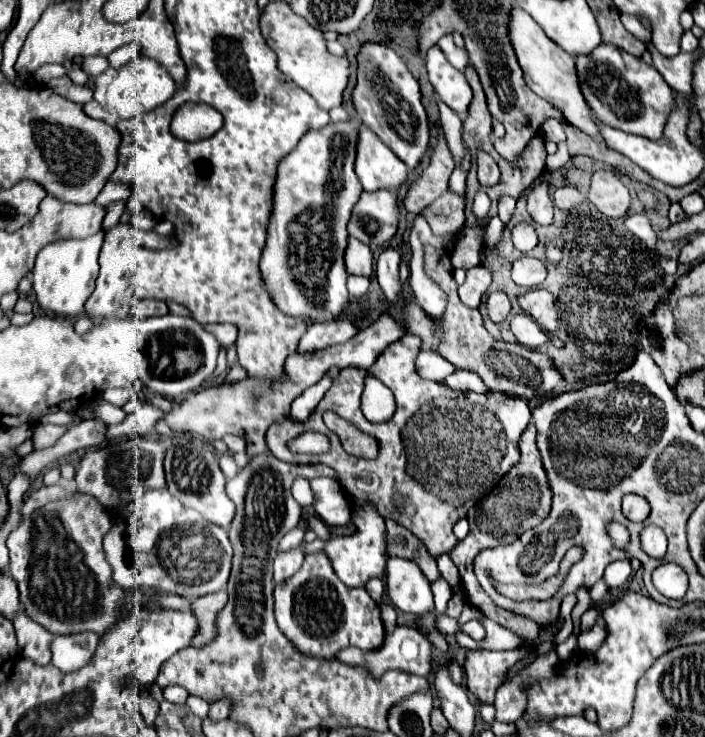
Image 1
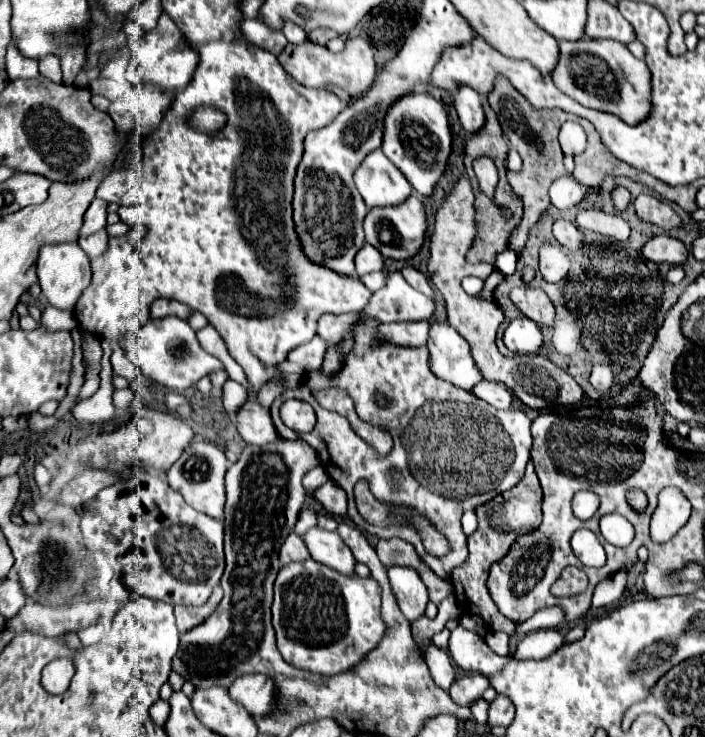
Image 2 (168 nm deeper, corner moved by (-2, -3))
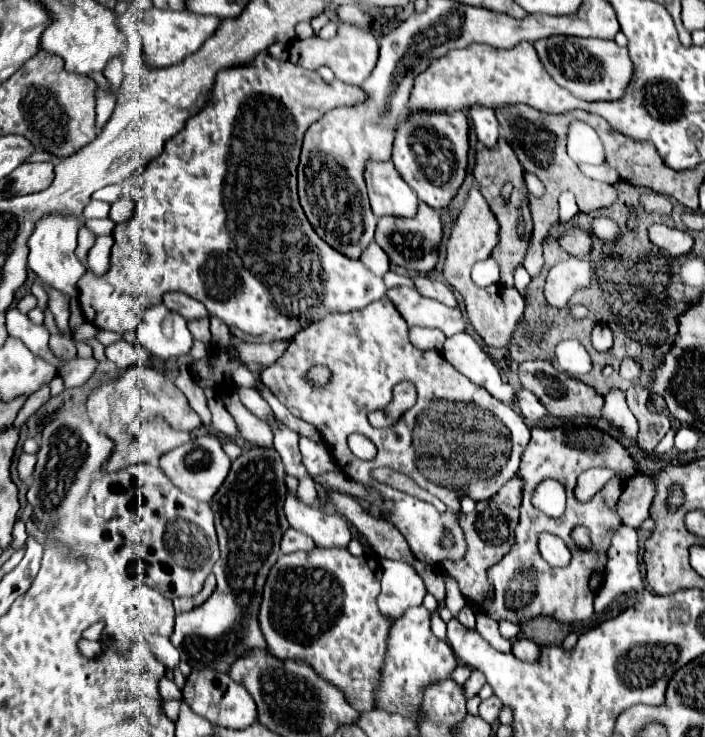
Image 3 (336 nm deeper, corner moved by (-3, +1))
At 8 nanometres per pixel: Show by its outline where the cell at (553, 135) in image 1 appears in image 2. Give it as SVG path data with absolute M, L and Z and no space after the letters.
M565 122L559 132L559 142L567 156L577 156L587 148L587 134L577 122Z

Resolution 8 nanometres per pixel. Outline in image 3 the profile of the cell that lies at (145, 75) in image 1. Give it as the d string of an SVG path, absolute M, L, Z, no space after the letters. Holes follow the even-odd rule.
M152 8L148 12L138 14L138 32L142 38L142 54L148 66L172 66L182 62L186 56L200 50L200 46L220 28L222 18L204 16L194 12L172 12ZM160 36L160 38L158 38Z

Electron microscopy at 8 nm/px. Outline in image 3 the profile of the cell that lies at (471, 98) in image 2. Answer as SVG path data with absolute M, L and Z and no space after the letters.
M474 104L474 108L470 108L470 120L476 130L478 140L484 146L494 148L496 140L498 140L498 120L494 116L494 110L492 108L478 108L478 104Z

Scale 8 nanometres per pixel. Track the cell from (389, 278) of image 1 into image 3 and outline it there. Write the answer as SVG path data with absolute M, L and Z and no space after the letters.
M410 286L390 288L386 296L394 302L408 326L440 328L446 336L466 330L466 320L458 308L448 308L438 300L424 298L418 290Z

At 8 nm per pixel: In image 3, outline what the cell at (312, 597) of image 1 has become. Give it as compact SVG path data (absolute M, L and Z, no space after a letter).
M314 548L310 552L294 552L280 556L272 566L260 608L260 628L268 642L270 654L310 664L322 680L340 688L350 706L358 712L370 712L376 708L386 636L390 634L390 624L394 622L378 612L376 598L380 592L380 578L382 568L376 558L356 558L346 548Z

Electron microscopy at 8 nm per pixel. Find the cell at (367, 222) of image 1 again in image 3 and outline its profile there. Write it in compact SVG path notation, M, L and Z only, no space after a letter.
M418 204L418 212L414 218L398 218L398 216L382 216L378 218L378 228L374 234L374 242L388 254L388 258L404 266L408 270L416 270L420 274L432 270L438 262L438 244L442 240L442 224L438 212L428 204Z

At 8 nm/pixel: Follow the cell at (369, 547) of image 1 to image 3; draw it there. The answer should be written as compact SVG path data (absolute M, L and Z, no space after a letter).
M294 492L288 494L286 504L286 518L292 528L298 532L310 536L316 546L322 548L348 548L352 534L346 526L346 520L340 514L322 516L322 512L316 510L316 506L302 504Z

